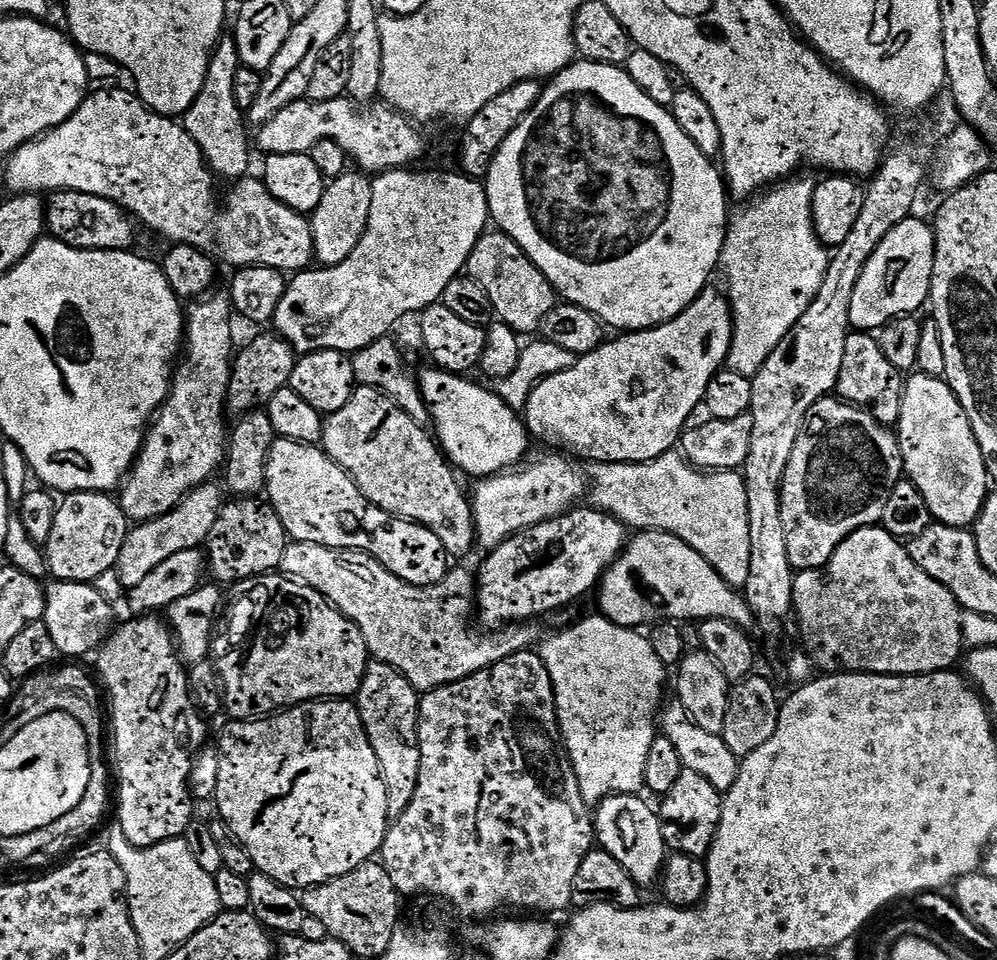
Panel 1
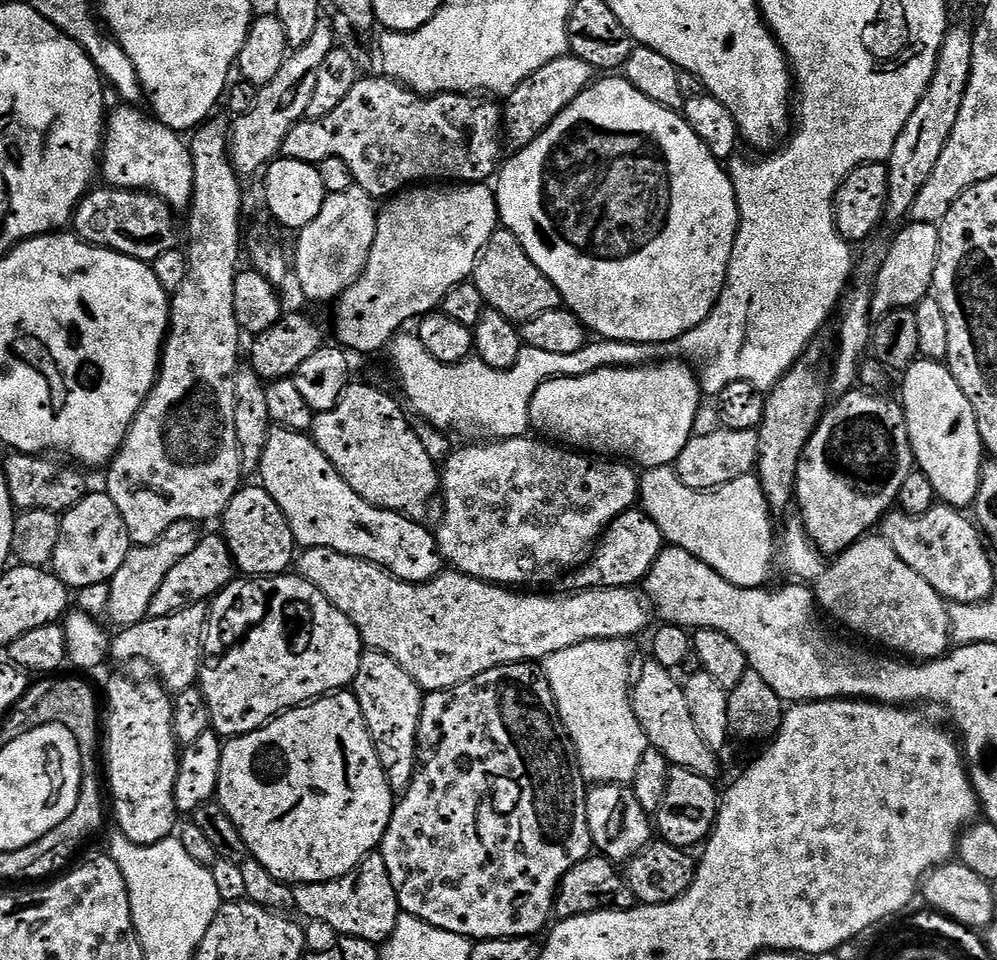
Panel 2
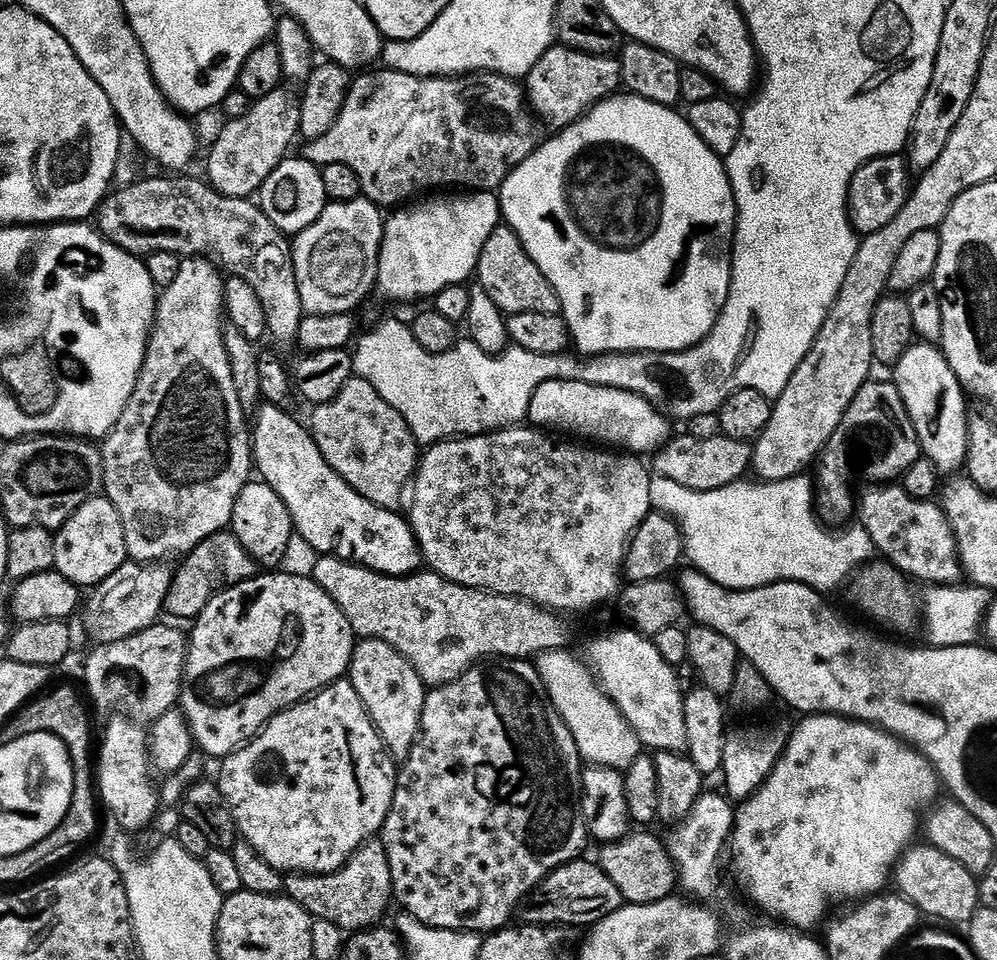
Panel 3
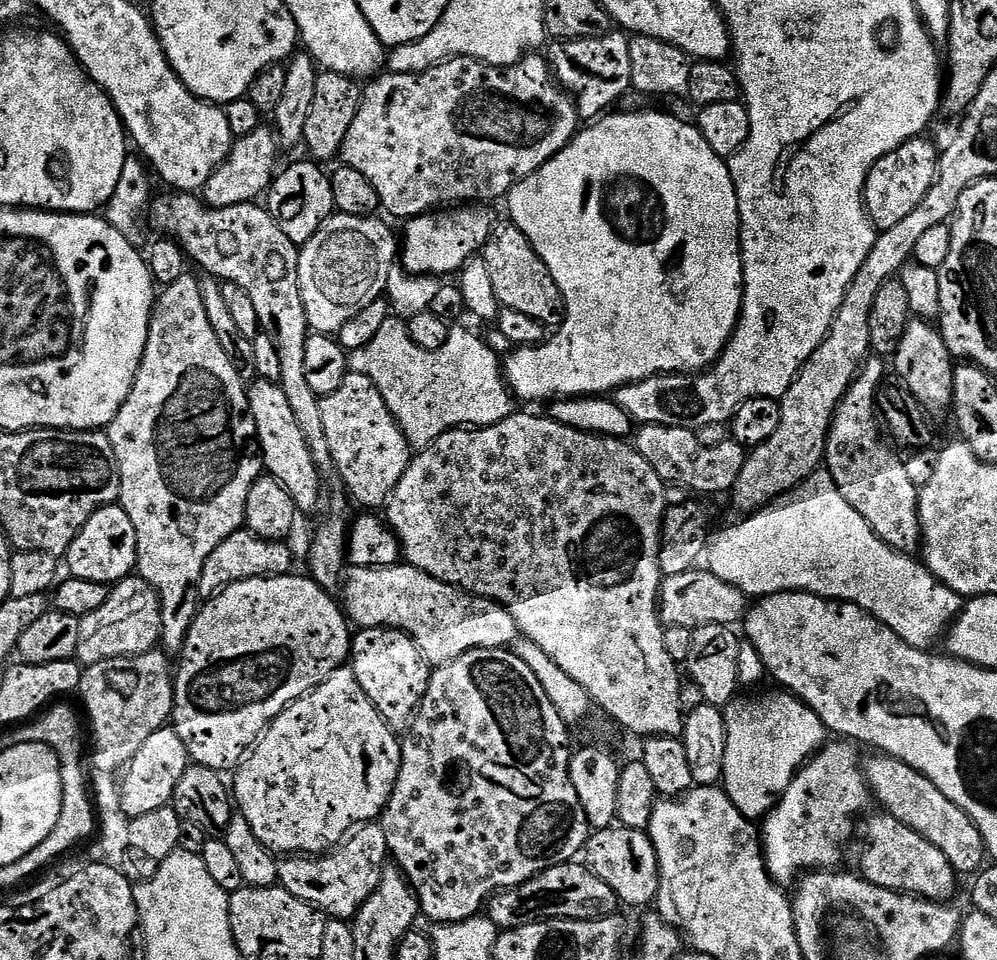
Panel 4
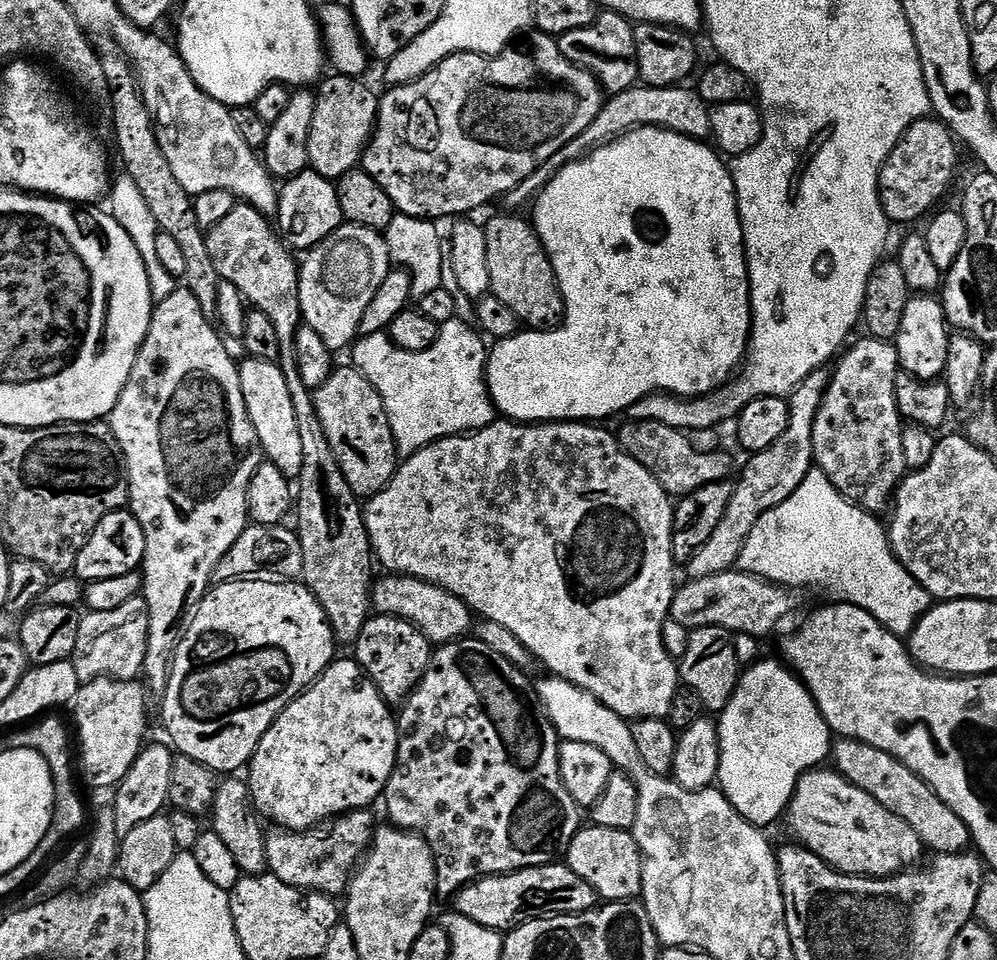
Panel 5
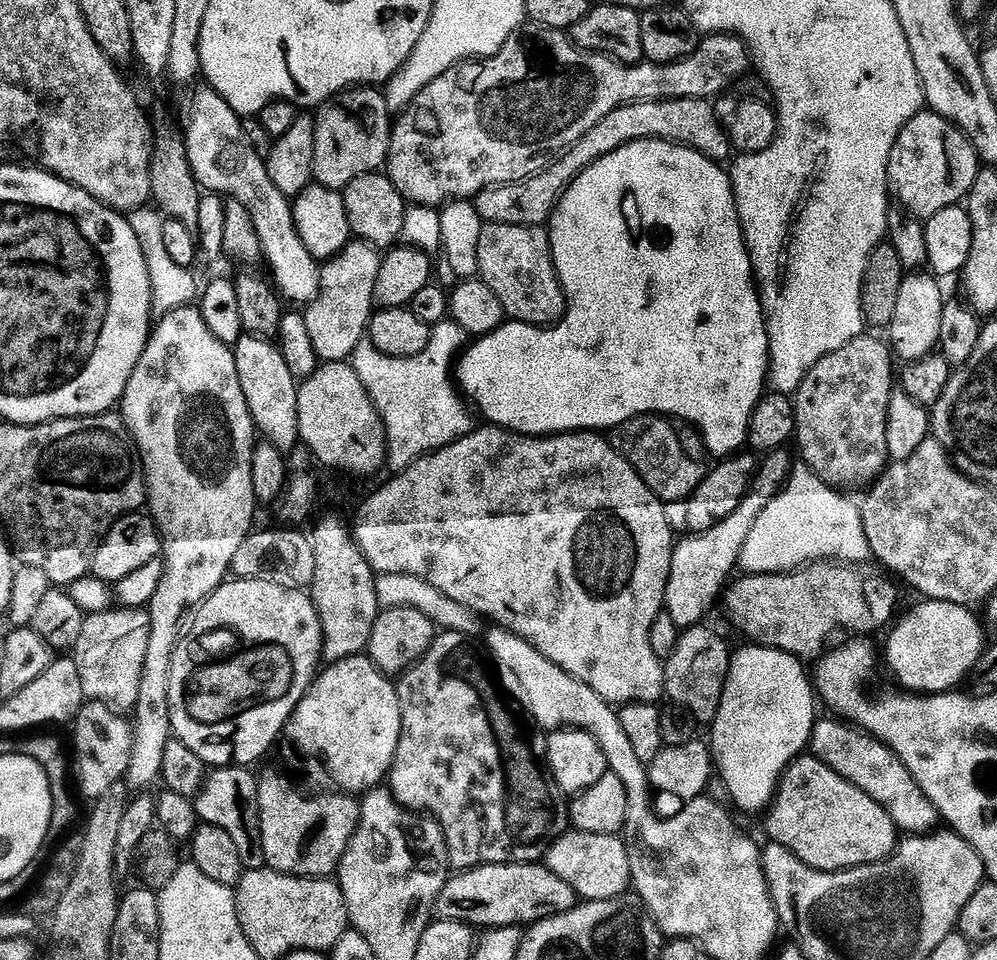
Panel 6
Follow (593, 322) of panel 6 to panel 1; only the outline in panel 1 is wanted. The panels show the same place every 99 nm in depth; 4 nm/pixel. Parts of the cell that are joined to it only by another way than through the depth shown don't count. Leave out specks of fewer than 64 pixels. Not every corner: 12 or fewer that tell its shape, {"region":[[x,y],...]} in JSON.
{"region":[[623,67],[543,85],[488,215],[609,329],[724,255],[721,169]]}

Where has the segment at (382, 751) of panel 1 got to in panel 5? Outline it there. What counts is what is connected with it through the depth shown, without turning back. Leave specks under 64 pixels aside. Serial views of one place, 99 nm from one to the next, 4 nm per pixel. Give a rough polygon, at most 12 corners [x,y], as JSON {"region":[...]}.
{"region":[[376,614],[356,663],[387,704],[420,685],[434,645],[410,622]]}

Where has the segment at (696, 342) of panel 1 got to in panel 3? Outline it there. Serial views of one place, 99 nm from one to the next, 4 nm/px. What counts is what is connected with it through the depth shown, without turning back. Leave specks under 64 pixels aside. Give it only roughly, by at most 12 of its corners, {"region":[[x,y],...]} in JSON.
{"region":[[577,380],[534,390],[541,430],[655,454],[669,417],[626,390]]}

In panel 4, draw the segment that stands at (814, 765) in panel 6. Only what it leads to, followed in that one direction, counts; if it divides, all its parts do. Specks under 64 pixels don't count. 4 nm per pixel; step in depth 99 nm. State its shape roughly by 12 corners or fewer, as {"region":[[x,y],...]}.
{"region":[[872,816],[859,875],[948,902],[950,858],[898,818]]}

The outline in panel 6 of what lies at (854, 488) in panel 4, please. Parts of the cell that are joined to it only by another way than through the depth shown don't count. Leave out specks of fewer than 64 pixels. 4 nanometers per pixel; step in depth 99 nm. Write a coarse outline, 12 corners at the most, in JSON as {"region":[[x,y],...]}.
{"region":[[865,334],[794,394],[799,459],[837,490],[890,463],[892,360]]}

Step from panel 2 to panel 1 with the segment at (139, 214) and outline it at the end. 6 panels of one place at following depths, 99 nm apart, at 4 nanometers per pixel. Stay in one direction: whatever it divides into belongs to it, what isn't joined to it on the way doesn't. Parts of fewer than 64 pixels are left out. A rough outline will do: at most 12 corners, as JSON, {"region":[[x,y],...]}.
{"region":[[81,192],[46,200],[51,239],[71,248],[122,252],[135,219]]}

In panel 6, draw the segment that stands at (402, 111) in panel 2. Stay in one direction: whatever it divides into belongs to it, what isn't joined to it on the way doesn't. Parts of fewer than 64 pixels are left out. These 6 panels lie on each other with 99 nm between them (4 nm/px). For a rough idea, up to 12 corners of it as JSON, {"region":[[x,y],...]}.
{"region":[[524,26],[395,121],[386,175],[443,206],[527,180],[624,104],[712,100],[739,36],[621,64]]}

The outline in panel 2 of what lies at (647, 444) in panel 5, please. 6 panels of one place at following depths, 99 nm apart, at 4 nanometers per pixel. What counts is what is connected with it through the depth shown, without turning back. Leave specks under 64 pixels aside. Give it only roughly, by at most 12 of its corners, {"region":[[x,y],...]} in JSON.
{"region":[[757,429],[691,436],[674,467],[710,492],[753,475]]}

